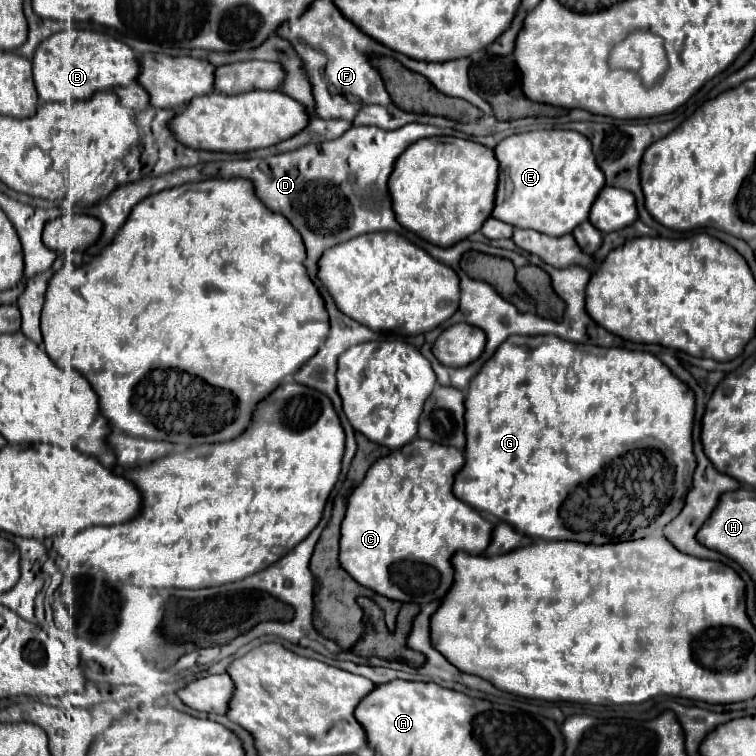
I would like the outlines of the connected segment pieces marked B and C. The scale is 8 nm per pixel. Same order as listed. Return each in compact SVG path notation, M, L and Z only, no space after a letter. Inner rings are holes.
M66 28L62 32L56 32L48 40L44 40L32 58L32 70L34 70L34 84L38 90L38 96L42 102L64 102L68 98L74 100L88 100L98 90L114 90L118 86L130 86L138 80L140 72L140 56L126 46L124 42L92 30L74 30Z
M416 438L404 448L372 464L362 484L348 500L346 518L342 522L340 538L340 564L362 586L380 596L398 602L416 602L424 606L432 600L444 600L454 584L452 556L458 550L484 552L490 546L494 524L488 522L466 502L458 500L452 492L454 476L462 468L464 456L452 446L430 444L430 440Z

